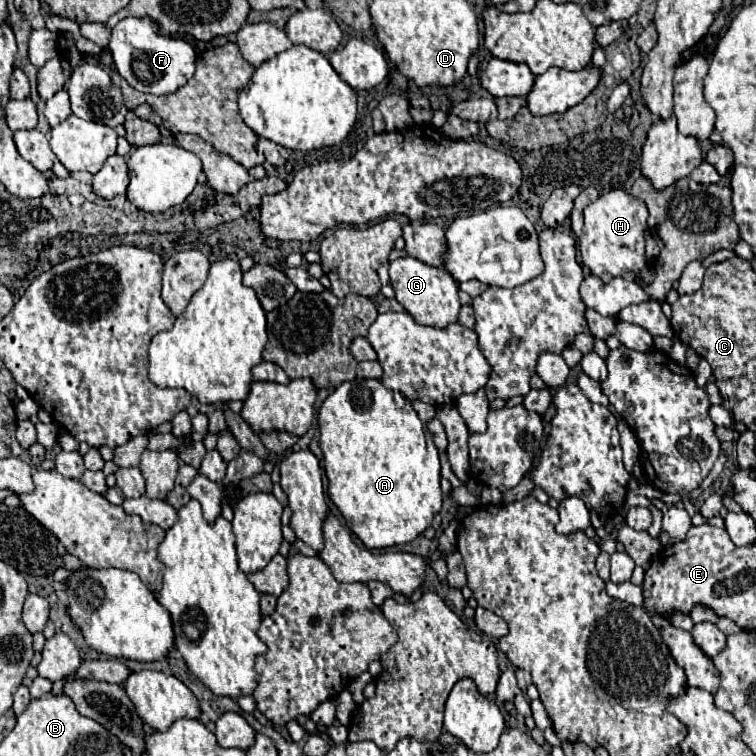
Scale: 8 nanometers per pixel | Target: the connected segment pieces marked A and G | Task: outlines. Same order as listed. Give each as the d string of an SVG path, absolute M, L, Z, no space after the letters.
M356 378L356 380L344 382L342 386L338 386L324 400L324 404L320 406L320 412L318 412L318 426L320 426L320 448L324 452L324 470L326 470L326 476L328 476L328 496L332 498L332 502L340 510L340 514L344 516L348 528L364 542L366 548L374 548L374 550L392 548L392 546L408 544L408 542L416 540L432 524L432 518L440 512L440 506L442 506L442 488L440 488L440 460L438 460L436 444L434 444L426 424L420 420L420 416L412 408L412 404L410 402L396 404L394 392L386 390L380 380L366 380L366 378L358 380Z
M404 256L390 262L390 286L394 288L396 300L414 316L418 324L444 328L450 322L458 320L458 284L444 268L428 266L416 258Z

